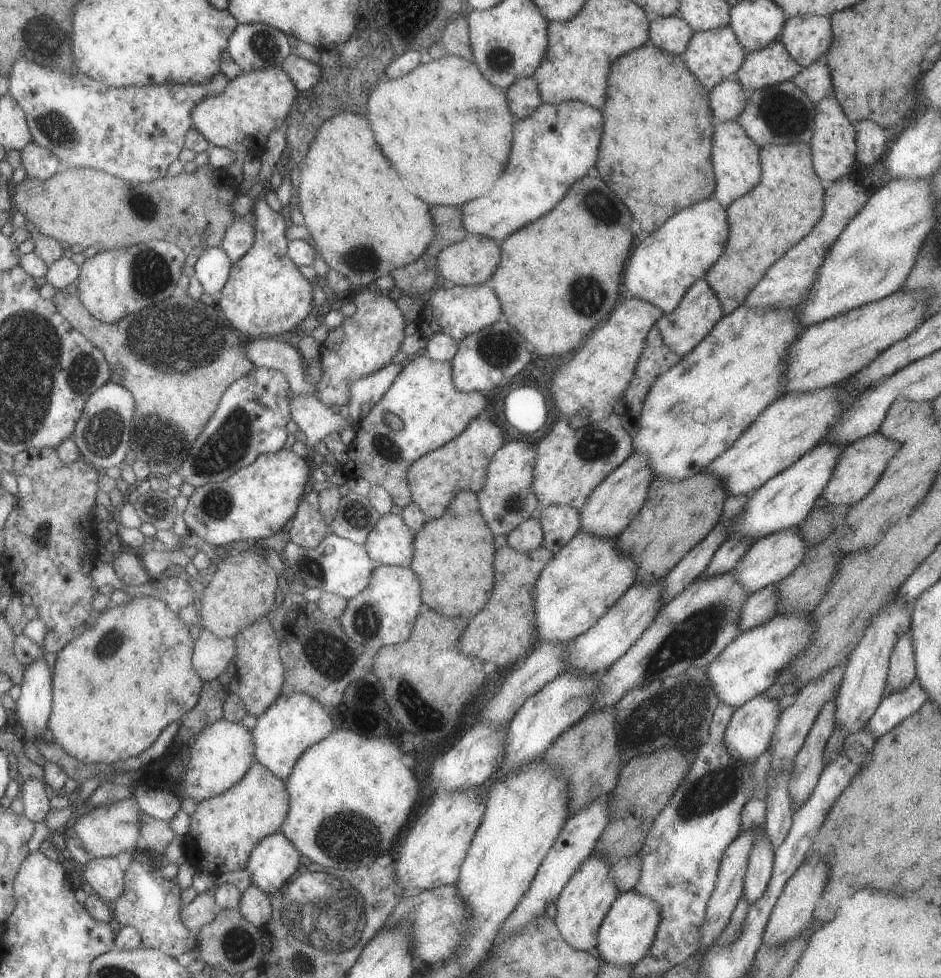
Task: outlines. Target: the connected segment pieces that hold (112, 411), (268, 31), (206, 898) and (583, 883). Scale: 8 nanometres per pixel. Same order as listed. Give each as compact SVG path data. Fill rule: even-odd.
M108 382L96 390L86 401L72 436L82 459L93 464L96 469L100 468L100 470L120 466L131 448L130 427L135 408L134 395L118 383Z
M237 23L234 32L230 35L227 51L243 72L252 72L264 70L267 66L270 68L280 67L284 59L292 52L292 46L287 34L273 26L264 23Z
M200 893L196 895L192 902L183 906L181 910L181 919L192 932L198 935L204 925L210 924L216 918L217 911L218 906L212 893Z
M594 850L572 874L572 878L554 902L557 905L555 923L558 925L558 930L565 941L575 949L588 951L596 948L600 927L610 910L610 905L620 895L614 879L611 878L612 863L602 853Z

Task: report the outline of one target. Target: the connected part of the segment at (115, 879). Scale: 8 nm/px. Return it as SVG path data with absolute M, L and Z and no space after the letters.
M116 856L92 857L85 864L84 878L95 893L111 906L125 889L125 872L120 868Z

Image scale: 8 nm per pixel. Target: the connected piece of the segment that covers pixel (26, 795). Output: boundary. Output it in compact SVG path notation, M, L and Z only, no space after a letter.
M42 776L20 780L20 798L22 799L23 814L34 824L42 826L48 811L51 809L51 800L46 795L46 782Z

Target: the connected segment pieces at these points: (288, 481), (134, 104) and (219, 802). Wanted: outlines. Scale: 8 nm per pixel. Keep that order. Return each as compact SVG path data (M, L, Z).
M292 449L261 454L250 466L237 470L226 480L196 487L181 516L188 531L213 546L229 545L239 540L262 540L287 529L312 481L308 458L300 457Z
M26 57L18 59L11 68L9 78L9 93L20 103L24 109L27 125L33 136L33 142L39 144L42 148L51 151L62 164L63 170L74 170L75 168L89 168L96 169L97 171L104 171L111 175L120 177L129 183L147 183L162 177L167 176L170 164L179 158L180 152L185 148L185 136L188 130L194 128L193 120L191 117L194 107L202 102L209 94L209 88L205 85L179 85L176 83L164 83L163 85L150 85L150 86L127 86L127 87L111 87L105 85L103 82L94 80L92 77L80 72L72 72L70 74L62 71L57 71Z
M254 761L244 778L232 788L198 802L194 814L191 814L191 829L184 839L185 856L197 870L208 871L213 875L246 869L254 847L268 835L280 832L282 823L287 819L288 814L289 794L286 782L258 761Z

